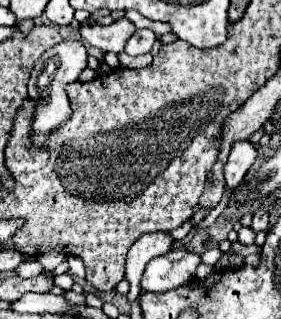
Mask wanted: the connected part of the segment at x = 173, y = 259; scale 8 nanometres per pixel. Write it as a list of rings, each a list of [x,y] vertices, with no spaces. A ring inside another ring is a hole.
[[[168,251],[156,259],[152,259],[142,277],[144,291],[168,291],[178,287],[180,283],[190,283],[196,279],[196,267],[200,265],[200,257],[192,251]]]

